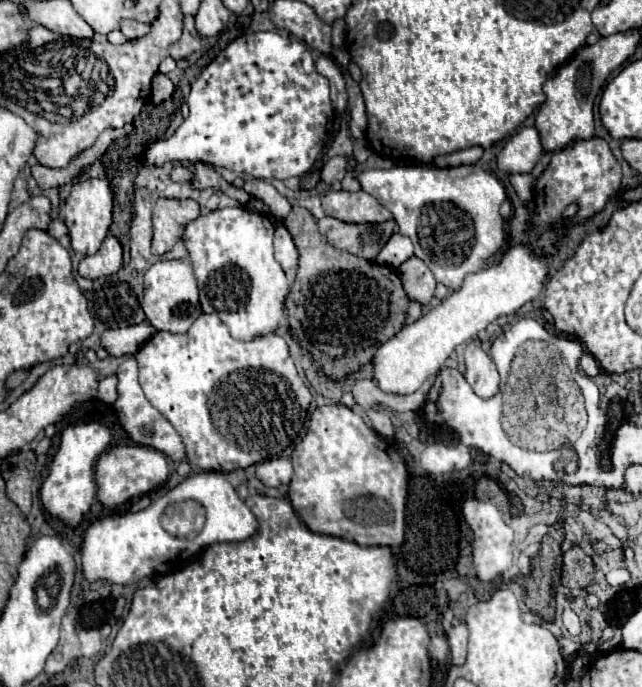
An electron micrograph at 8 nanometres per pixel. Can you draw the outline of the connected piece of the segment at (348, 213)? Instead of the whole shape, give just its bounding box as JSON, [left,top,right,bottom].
[322,190,392,224]

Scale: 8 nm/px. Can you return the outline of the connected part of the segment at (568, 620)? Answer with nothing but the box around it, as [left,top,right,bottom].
[562,610,580,636]

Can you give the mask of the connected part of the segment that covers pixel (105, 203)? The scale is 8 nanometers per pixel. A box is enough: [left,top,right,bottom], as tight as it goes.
[60,178,112,254]

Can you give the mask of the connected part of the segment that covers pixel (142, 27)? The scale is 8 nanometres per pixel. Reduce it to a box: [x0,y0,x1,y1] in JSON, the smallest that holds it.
[120,20,150,40]

